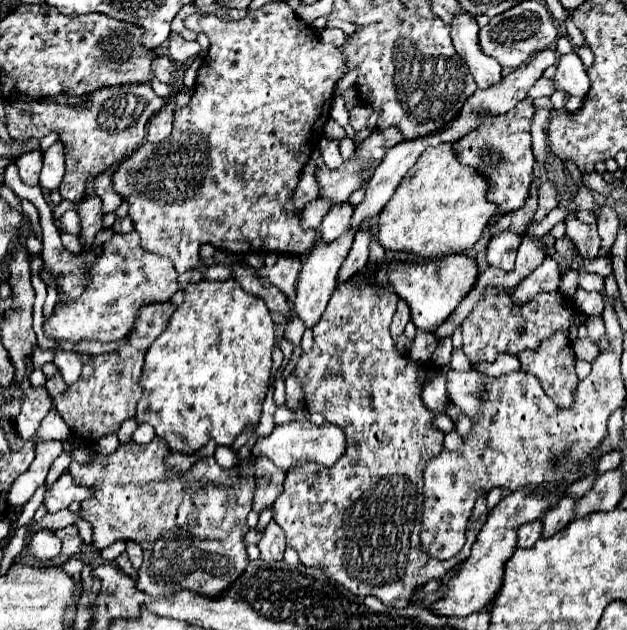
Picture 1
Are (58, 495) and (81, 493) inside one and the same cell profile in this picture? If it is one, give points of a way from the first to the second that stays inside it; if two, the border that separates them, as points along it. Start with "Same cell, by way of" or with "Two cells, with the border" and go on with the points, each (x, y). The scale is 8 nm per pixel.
Same cell, by way of (69, 492)

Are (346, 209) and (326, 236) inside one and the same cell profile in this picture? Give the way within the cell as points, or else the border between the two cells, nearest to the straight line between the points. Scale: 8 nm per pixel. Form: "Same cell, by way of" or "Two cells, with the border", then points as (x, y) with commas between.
Same cell, by way of (331, 222)

